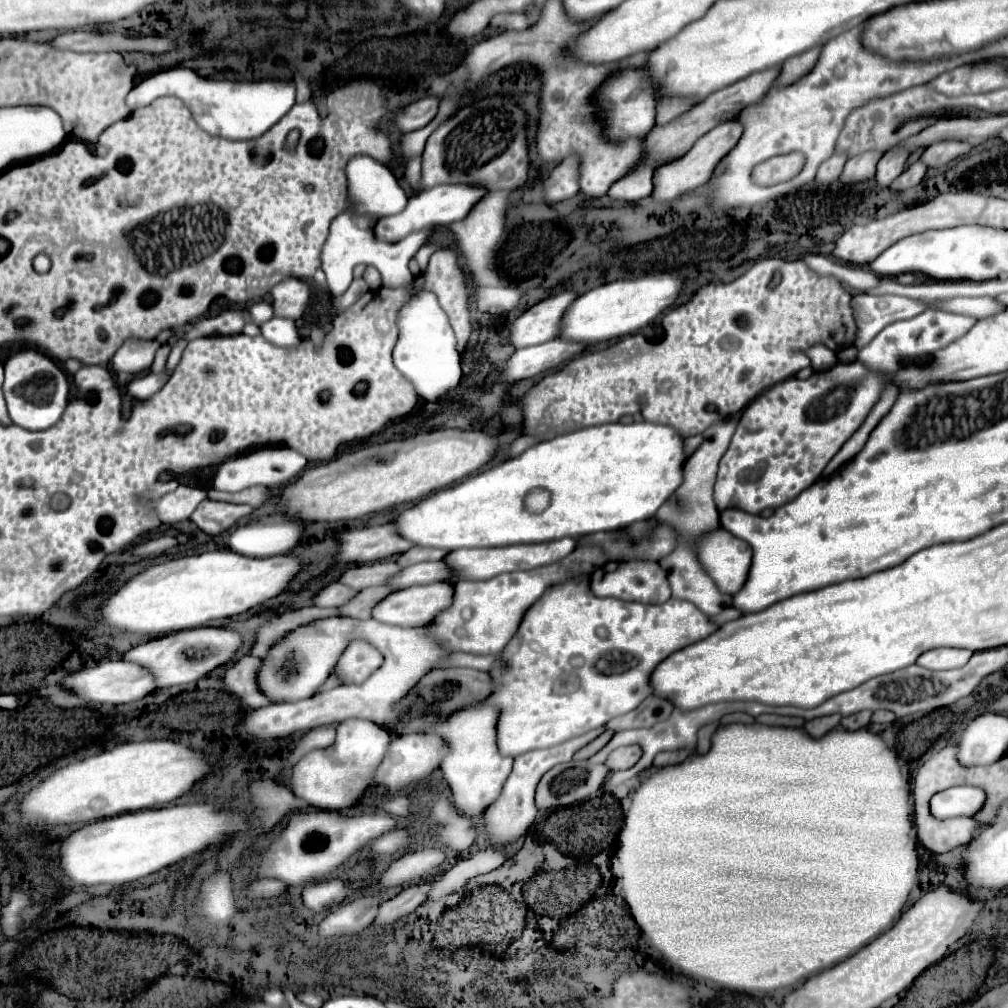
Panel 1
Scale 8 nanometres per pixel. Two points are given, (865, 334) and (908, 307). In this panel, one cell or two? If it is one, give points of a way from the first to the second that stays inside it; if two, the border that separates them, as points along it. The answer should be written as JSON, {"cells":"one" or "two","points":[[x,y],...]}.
{"cells":"one","points":[[886,319],[904,315]]}

